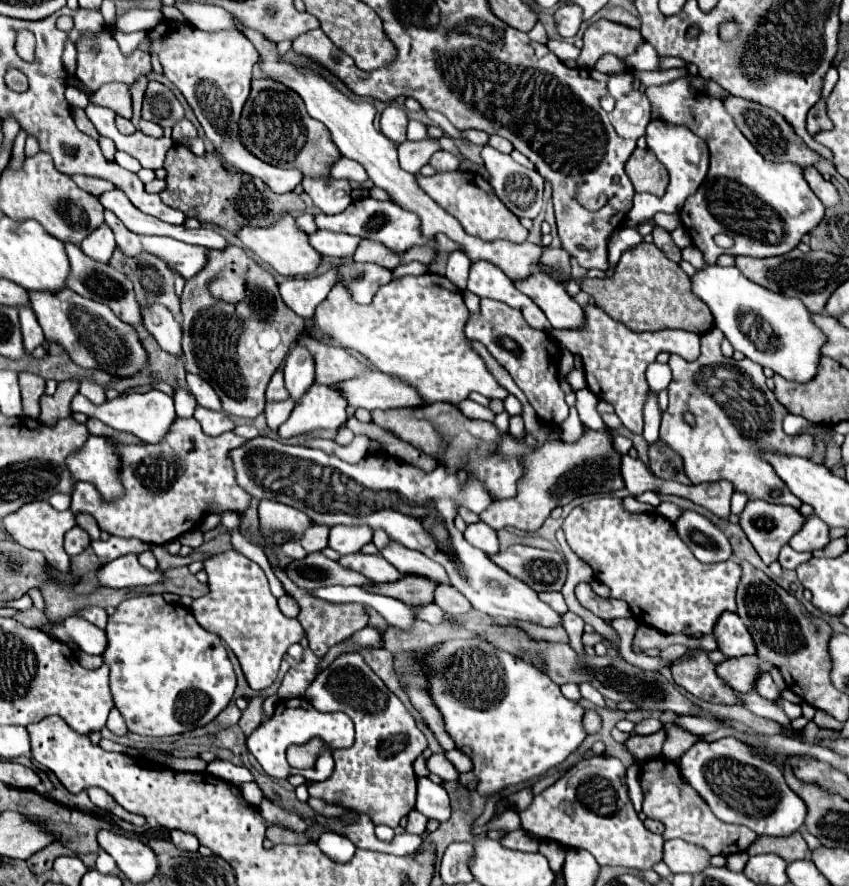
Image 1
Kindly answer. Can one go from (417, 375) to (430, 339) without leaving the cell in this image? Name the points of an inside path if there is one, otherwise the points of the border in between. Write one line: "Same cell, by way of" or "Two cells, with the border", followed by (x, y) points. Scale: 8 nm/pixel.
Same cell, by way of (415, 355)

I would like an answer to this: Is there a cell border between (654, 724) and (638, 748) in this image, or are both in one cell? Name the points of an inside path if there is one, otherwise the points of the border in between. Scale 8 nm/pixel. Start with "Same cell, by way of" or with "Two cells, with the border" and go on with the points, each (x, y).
Two cells, with the border (634, 733), (635, 735), (641, 735), (643, 737), (652, 735), (662, 728)

